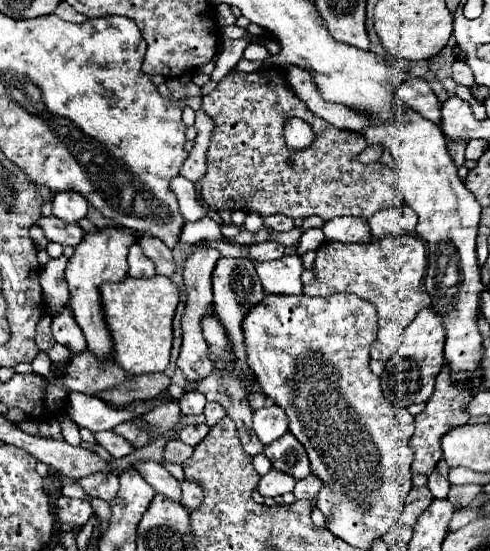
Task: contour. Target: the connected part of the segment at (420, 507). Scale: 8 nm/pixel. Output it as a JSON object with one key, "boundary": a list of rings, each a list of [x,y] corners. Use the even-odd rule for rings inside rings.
{"boundary":[[[412,487],[410,495],[408,495],[406,509],[402,513],[402,523],[408,527],[414,527],[420,513],[424,513],[430,507],[430,501],[434,501],[434,497],[428,487]]]}

